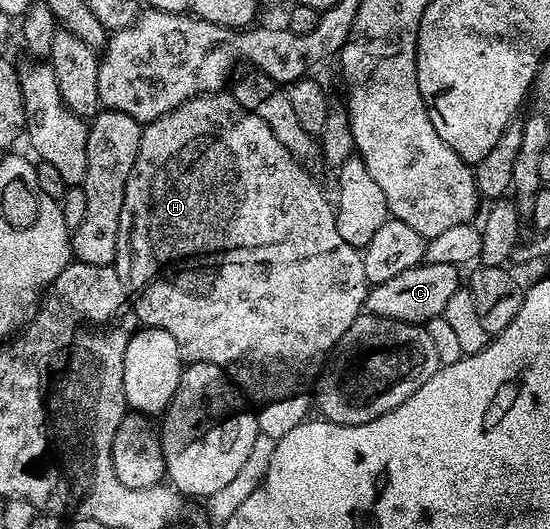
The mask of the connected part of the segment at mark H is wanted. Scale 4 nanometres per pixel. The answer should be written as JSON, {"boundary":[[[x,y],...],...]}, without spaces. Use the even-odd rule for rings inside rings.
{"boundary":[[[231,93],[201,94],[143,127],[138,156],[126,180],[122,216],[118,224],[118,248],[114,265],[137,319],[144,326],[170,332],[170,336],[174,336],[174,341],[178,343],[181,359],[185,363],[205,362],[222,368],[255,414],[257,431],[275,439],[286,436],[286,432],[298,428],[298,424],[309,417],[308,405],[311,407],[314,402],[314,383],[326,359],[342,340],[346,328],[350,328],[350,324],[354,324],[354,320],[365,309],[370,289],[363,253],[338,236],[333,203],[329,195],[327,198],[320,191],[319,184],[312,179],[310,171],[304,170],[304,166],[301,159],[282,148],[281,141],[274,136],[274,132],[270,132],[266,120],[246,112],[246,108],[234,101]]]}

